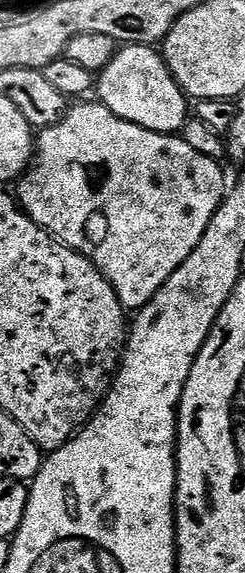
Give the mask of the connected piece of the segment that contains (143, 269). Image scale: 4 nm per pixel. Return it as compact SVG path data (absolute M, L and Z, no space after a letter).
M83 101L72 106L60 123L44 127L38 132L31 165L23 172L17 183L17 188L19 187L17 202L40 229L49 232L60 243L73 248L77 254L85 256L111 282L111 288L117 293L121 305L128 312L135 313L163 288L165 281L169 281L169 277L173 277L177 268L191 256L193 249L197 249L201 237L205 237L205 229L209 229L217 209L225 198L223 171L219 168L220 160L205 157L205 153L197 153L197 149L185 145L185 141L178 134L163 135L161 132L150 131L115 116L99 101L87 102L91 101Z

